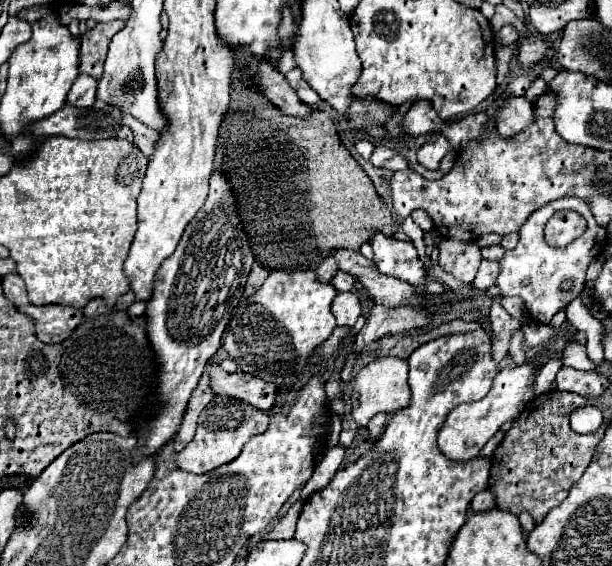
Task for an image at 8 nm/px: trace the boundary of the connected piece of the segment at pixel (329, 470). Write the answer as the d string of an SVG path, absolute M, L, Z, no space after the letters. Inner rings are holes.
M334 446L334 448L330 448L326 452L324 460L316 466L312 478L302 486L302 500L306 500L314 490L320 490L320 488L324 488L330 482L330 478L336 474L344 454L346 454L346 450L342 446Z

